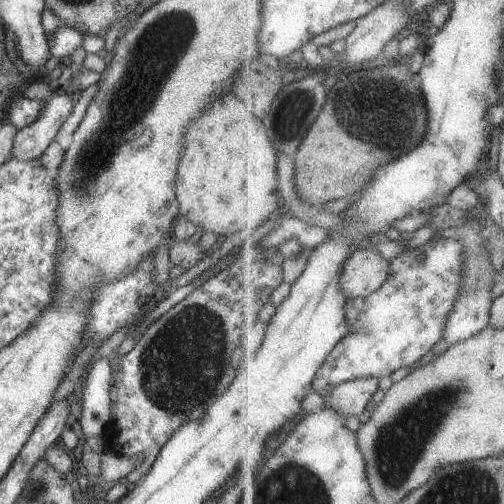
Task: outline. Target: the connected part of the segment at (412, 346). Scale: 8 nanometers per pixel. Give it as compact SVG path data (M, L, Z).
M438 236L436 242L428 242L417 249L411 249L392 260L391 277L384 286L367 297L349 299L347 317L351 323L351 333L332 351L328 362L315 378L315 390L325 400L329 400L337 386L342 383L366 377L378 377L394 374L400 368L415 368L418 363L432 352L432 348L445 340L445 330L451 312L461 299L465 285L465 264L467 252L465 244L455 238Z

